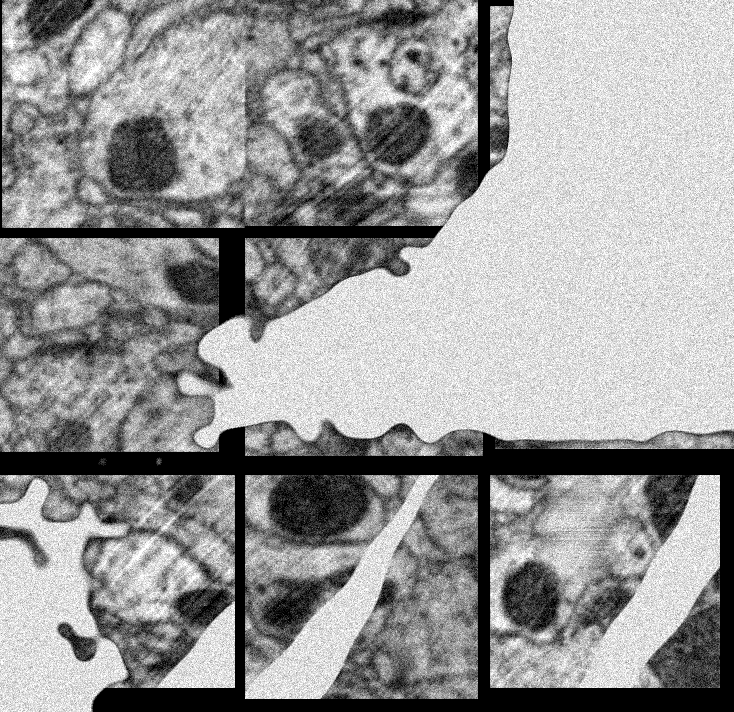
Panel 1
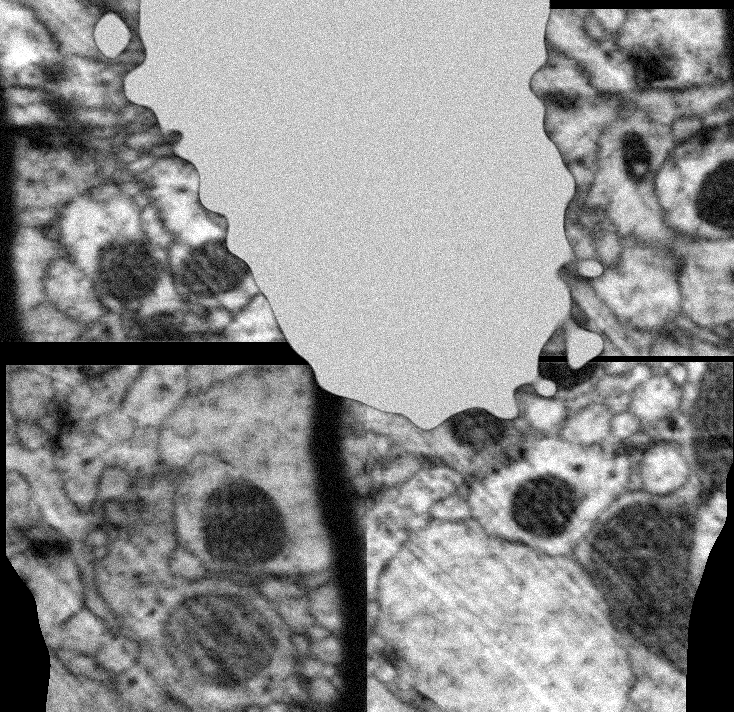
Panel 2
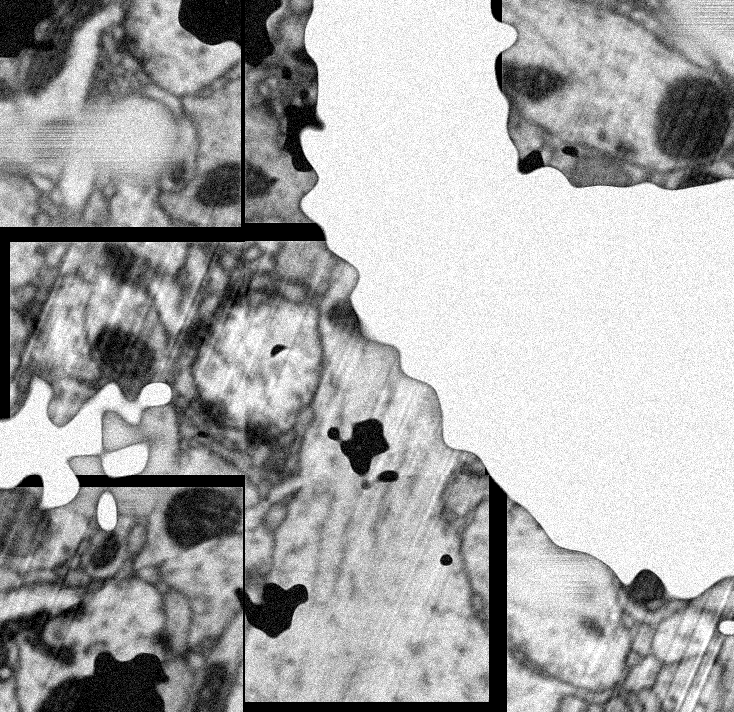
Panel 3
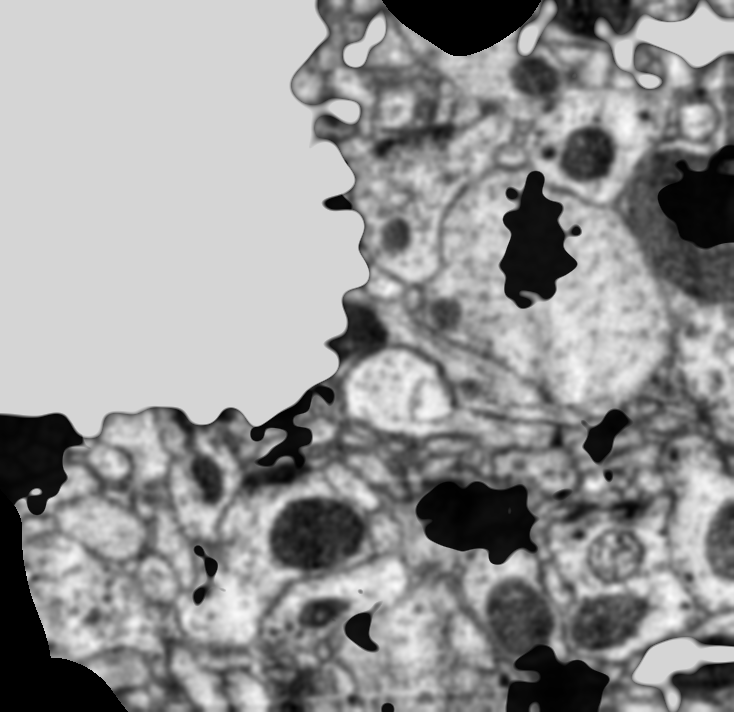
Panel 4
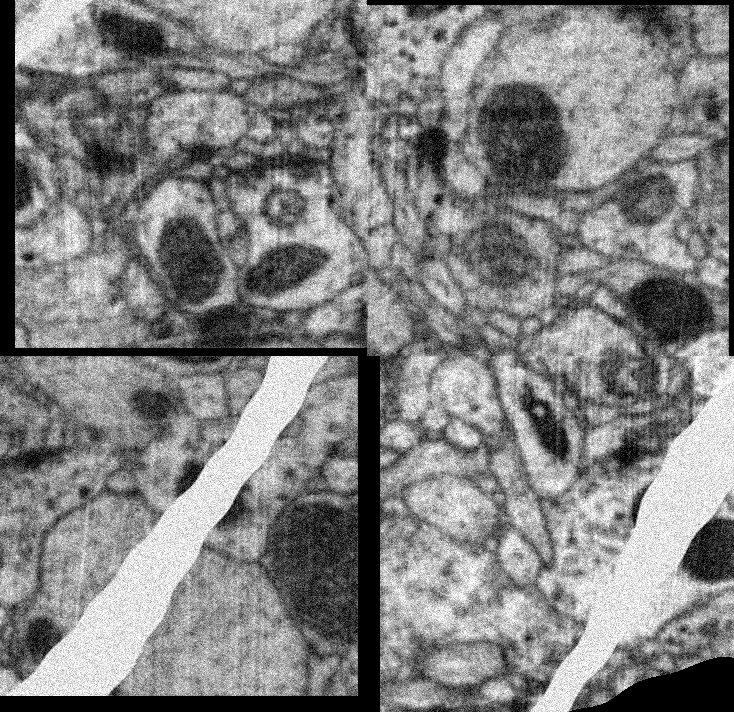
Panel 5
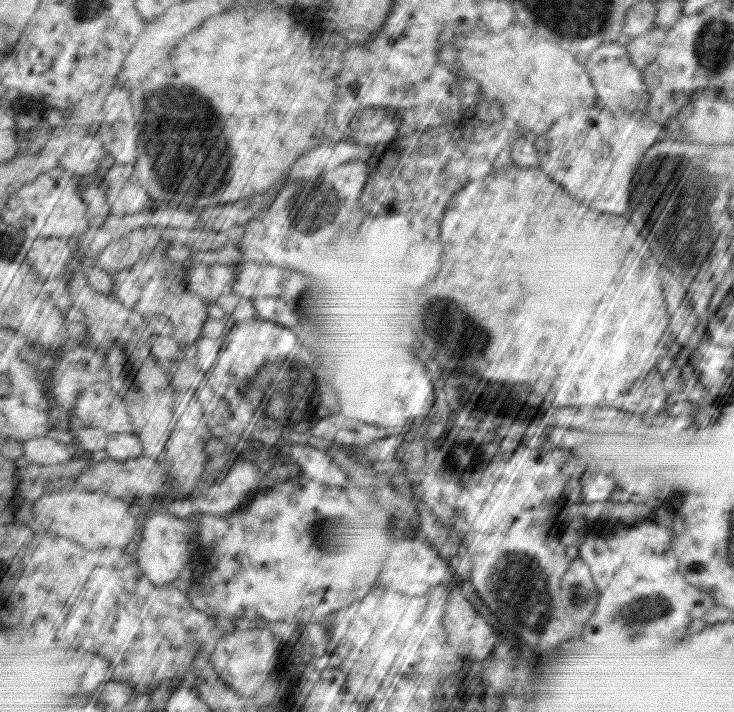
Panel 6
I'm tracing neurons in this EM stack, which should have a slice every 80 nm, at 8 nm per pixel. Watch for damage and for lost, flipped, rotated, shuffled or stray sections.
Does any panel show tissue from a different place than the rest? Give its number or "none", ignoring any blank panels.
3

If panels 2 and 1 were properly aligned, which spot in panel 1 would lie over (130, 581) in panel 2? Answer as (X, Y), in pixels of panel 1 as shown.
(37, 210)

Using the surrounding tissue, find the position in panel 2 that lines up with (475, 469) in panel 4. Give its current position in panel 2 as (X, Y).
(71, 116)

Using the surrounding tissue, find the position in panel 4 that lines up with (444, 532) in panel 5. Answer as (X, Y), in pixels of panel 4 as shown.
(85, 547)

